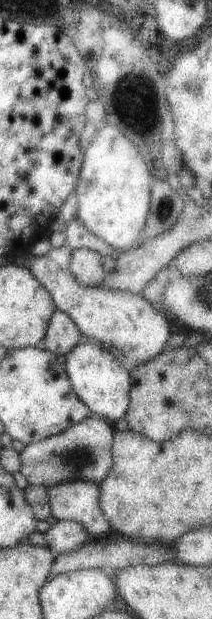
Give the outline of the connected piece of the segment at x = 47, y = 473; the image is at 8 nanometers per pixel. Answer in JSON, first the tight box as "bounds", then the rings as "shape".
{"bounds":[19,414,114,489],"shape":[[[92,414],[61,434],[26,445],[19,452],[21,460],[19,472],[25,476],[29,485],[43,486],[46,489],[73,480],[87,480],[101,484],[113,470],[111,446],[113,446],[114,429],[108,420]]]}

